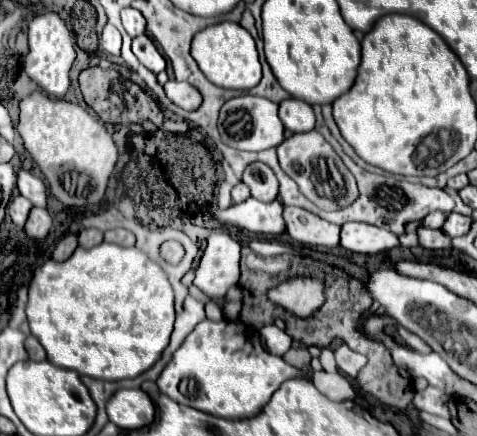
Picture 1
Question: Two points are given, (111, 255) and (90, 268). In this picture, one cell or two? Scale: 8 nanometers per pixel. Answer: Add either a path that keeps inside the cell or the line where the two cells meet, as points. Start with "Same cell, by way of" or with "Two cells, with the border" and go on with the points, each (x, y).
Same cell, by way of (99, 259)

